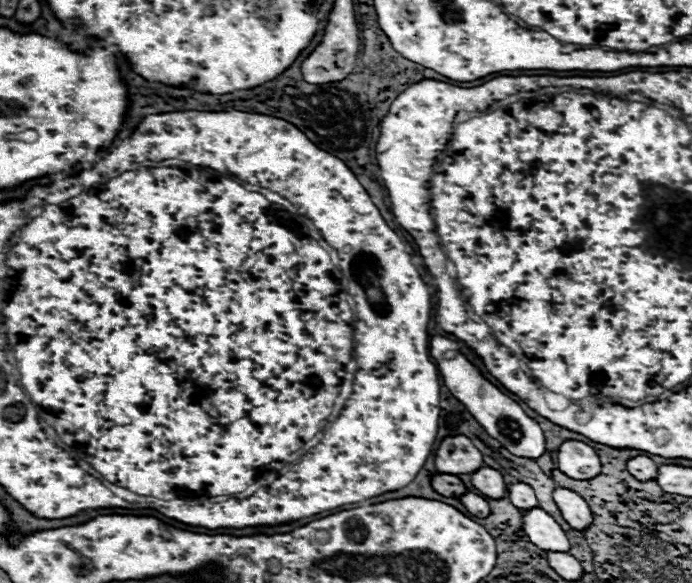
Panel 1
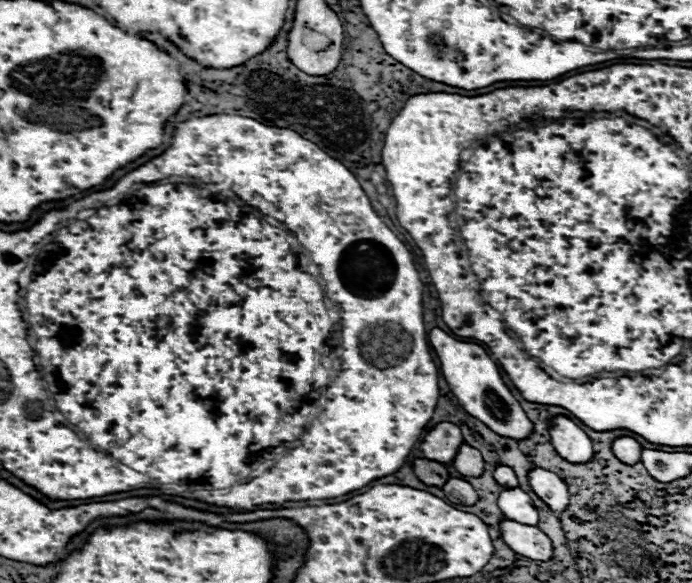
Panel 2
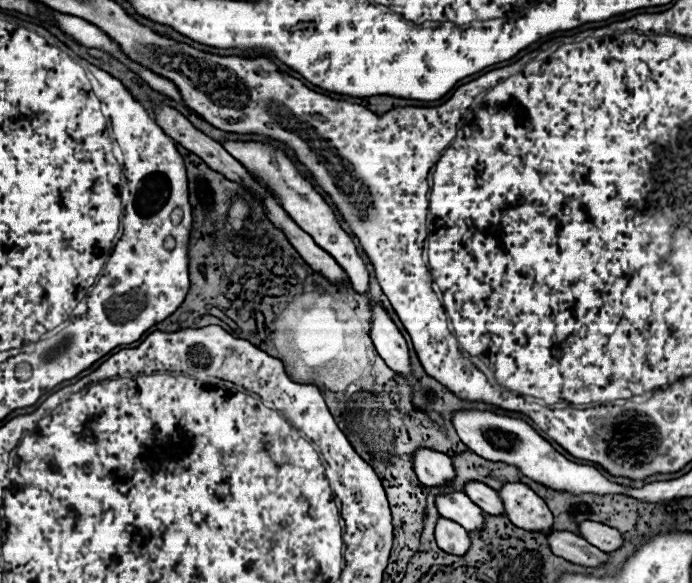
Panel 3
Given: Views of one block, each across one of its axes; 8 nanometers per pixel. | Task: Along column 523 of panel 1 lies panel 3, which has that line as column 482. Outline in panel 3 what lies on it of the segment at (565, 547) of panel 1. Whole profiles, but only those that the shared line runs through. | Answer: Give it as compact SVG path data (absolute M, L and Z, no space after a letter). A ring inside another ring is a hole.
M442 492L436 496L436 508L440 516L462 524L468 532L480 530L484 516L482 510L464 492Z

